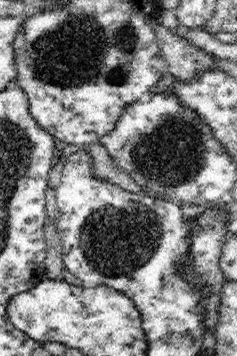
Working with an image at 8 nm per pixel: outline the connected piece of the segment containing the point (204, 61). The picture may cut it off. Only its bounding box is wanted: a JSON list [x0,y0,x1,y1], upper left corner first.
[153,24,213,80]

